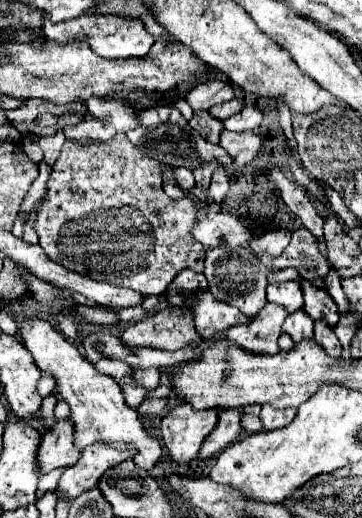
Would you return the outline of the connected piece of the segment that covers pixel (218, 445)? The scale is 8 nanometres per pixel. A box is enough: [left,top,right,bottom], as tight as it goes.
[200,408,242,458]

